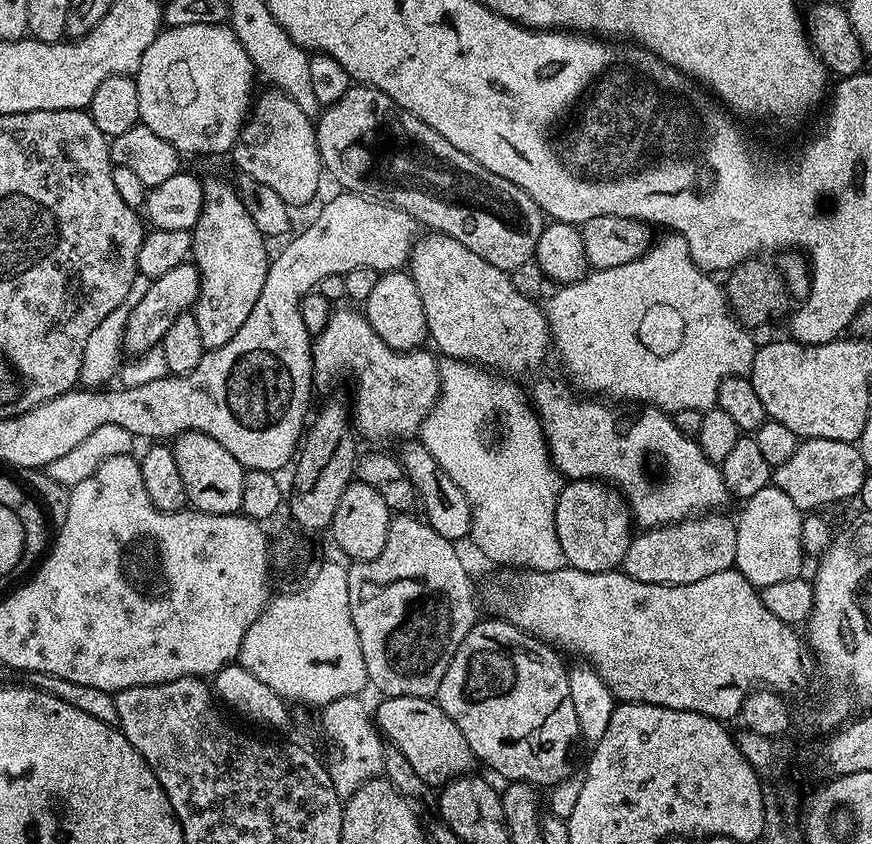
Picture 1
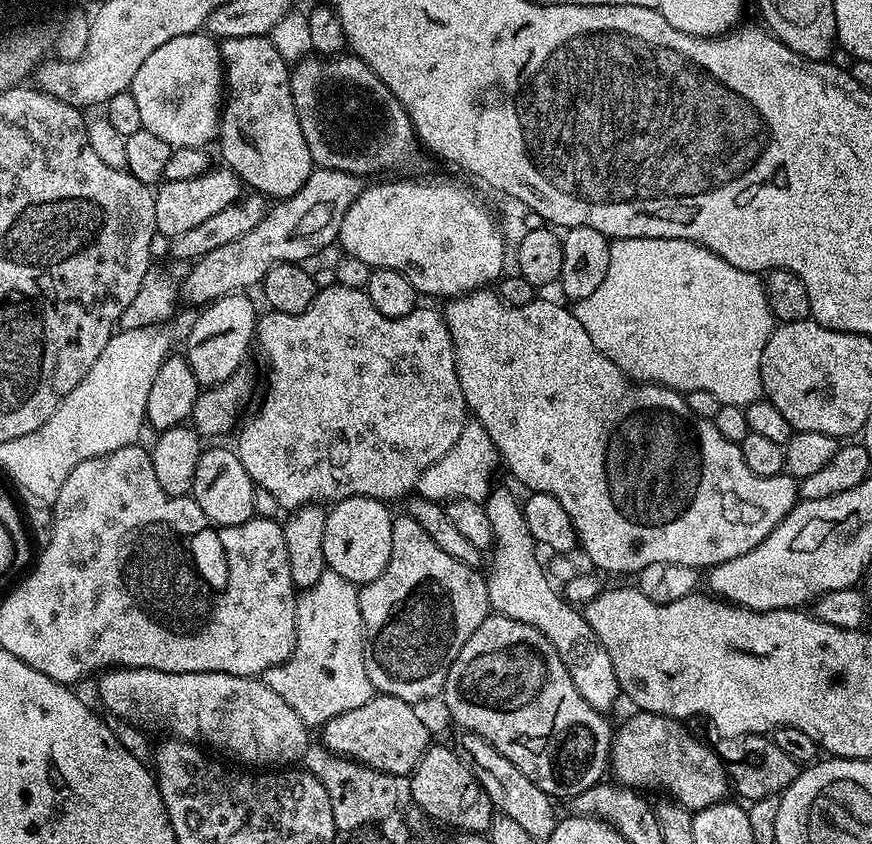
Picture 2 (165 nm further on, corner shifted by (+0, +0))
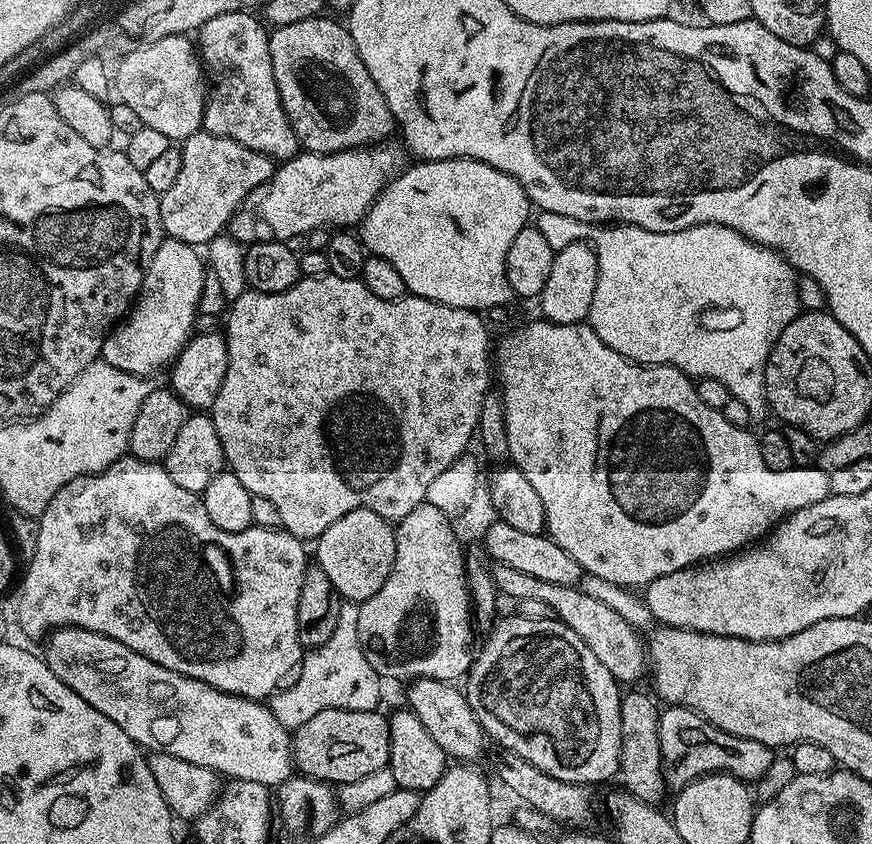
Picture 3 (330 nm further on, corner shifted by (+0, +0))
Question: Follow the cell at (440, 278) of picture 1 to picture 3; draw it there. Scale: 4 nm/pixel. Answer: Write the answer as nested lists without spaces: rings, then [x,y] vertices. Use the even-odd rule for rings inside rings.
[[[543,318],[535,319],[521,328],[513,327],[513,332],[502,337],[500,345],[494,348],[494,372],[500,375],[499,391],[504,402],[508,460],[522,470],[522,474],[526,474],[526,482],[530,482],[538,498],[542,498],[542,506],[546,510],[544,527],[547,535],[558,546],[562,546],[562,550],[566,550],[566,554],[570,554],[570,558],[574,558],[574,562],[578,562],[587,575],[614,582],[623,588],[640,590],[654,582],[654,578],[662,578],[662,574],[674,574],[674,570],[688,568],[691,564],[747,549],[773,531],[785,516],[791,516],[806,506],[814,506],[814,502],[822,502],[829,496],[830,478],[820,467],[793,466],[790,470],[770,470],[770,466],[762,462],[759,439],[751,436],[748,428],[739,428],[734,426],[734,422],[726,422],[723,412],[714,410],[714,406],[706,406],[706,402],[698,398],[693,377],[682,370],[669,364],[627,360],[615,352],[612,345],[602,342],[602,338],[594,334],[592,325],[587,322],[555,324]]]

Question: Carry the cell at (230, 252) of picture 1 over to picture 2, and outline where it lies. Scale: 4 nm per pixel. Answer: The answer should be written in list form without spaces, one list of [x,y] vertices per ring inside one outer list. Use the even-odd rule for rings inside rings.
[[[233,294],[213,300],[201,311],[198,322],[190,329],[186,341],[186,359],[194,378],[202,386],[224,384],[237,375],[244,355],[254,344],[254,329],[258,311],[248,294]]]

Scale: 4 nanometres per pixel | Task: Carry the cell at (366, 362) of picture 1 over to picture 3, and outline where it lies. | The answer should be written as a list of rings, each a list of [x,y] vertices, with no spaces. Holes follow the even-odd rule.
[[[331,274],[327,276],[303,277],[294,286],[290,286],[290,290],[282,290],[278,294],[246,290],[236,300],[231,301],[229,308],[232,309],[228,312],[228,332],[226,331],[226,339],[228,341],[226,378],[222,378],[222,390],[218,390],[218,398],[214,398],[210,415],[214,422],[214,430],[218,430],[218,438],[222,442],[222,450],[224,451],[227,467],[236,475],[238,482],[242,482],[242,486],[246,486],[246,490],[250,490],[252,496],[270,498],[270,502],[274,502],[274,507],[278,509],[280,528],[283,531],[294,534],[299,540],[312,542],[324,533],[326,526],[334,526],[334,522],[338,522],[338,518],[342,518],[342,514],[346,514],[350,510],[358,510],[359,508],[374,510],[374,514],[382,514],[382,518],[386,518],[389,522],[398,522],[402,518],[406,518],[406,514],[410,514],[410,510],[414,510],[414,506],[425,503],[426,490],[430,490],[430,482],[434,482],[434,478],[438,478],[438,474],[442,474],[442,470],[446,470],[446,466],[450,466],[450,462],[454,462],[469,451],[468,443],[471,440],[473,443],[474,437],[477,435],[476,427],[478,426],[478,418],[482,414],[482,402],[490,395],[490,388],[488,388],[488,372],[490,376],[488,331],[490,331],[490,328],[486,323],[485,317],[481,313],[480,316],[476,313],[479,311],[473,310],[468,306],[457,306],[455,303],[439,304],[433,300],[427,300],[421,296],[413,296],[411,294],[405,294],[400,300],[378,298],[374,294],[370,294],[370,290],[366,290],[363,280],[347,280]]]

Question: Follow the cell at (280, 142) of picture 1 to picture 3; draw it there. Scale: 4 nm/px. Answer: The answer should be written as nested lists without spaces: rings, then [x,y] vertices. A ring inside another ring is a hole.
[[[248,10],[218,14],[218,18],[210,18],[210,22],[206,22],[198,30],[198,55],[206,77],[202,128],[210,134],[225,136],[250,150],[258,150],[271,156],[273,161],[283,162],[301,151],[300,139],[290,126],[288,115],[282,106],[282,98],[278,94],[278,82],[274,82],[274,66],[270,62],[268,41],[269,29],[252,16],[255,15]]]

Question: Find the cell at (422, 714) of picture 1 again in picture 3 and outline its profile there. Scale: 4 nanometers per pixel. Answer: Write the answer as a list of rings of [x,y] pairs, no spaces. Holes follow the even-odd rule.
[[[322,710],[322,714],[314,714],[310,722],[302,722],[302,726],[292,732],[292,758],[295,767],[303,775],[313,780],[323,780],[332,786],[343,786],[350,783],[364,781],[367,775],[374,774],[375,771],[382,771],[388,768],[388,759],[390,758],[390,726],[388,725],[388,716],[383,711],[375,712],[347,712],[346,710]]]

